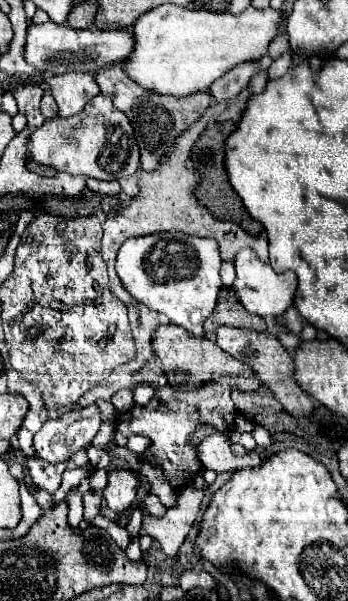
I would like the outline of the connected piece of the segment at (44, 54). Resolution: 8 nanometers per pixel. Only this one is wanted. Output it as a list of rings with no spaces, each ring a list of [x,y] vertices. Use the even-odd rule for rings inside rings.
[[[31,24],[27,30],[25,60],[47,76],[63,72],[99,72],[105,66],[121,66],[133,52],[135,34],[129,28],[117,30],[75,30],[67,24]]]

